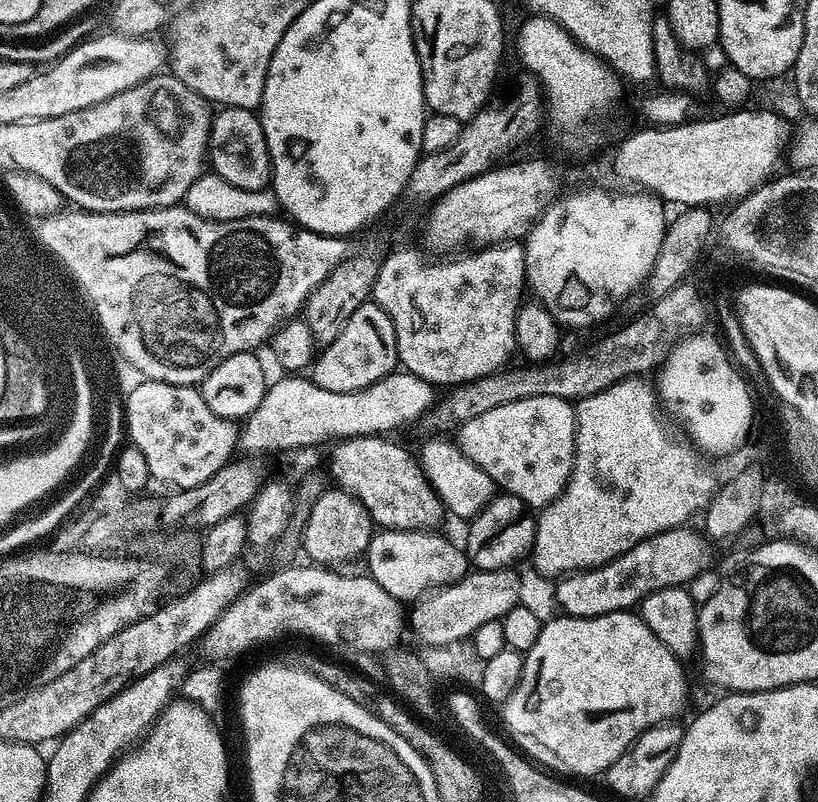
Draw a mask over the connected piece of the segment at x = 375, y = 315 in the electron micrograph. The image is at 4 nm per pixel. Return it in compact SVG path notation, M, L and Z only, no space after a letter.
M365 302L343 328L331 337L328 349L315 357L310 368L310 379L326 390L338 392L361 391L392 375L398 364L396 355L396 327L381 305Z

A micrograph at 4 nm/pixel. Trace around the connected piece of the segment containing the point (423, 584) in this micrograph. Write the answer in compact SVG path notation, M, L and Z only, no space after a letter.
M389 528L373 535L368 544L366 561L367 575L373 576L394 599L401 602L416 602L432 588L442 588L462 579L470 571L467 551L456 544L451 544L444 536L435 536L432 530L409 530Z

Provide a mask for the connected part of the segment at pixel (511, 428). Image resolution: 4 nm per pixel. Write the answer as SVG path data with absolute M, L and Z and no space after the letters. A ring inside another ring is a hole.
M557 396L522 398L518 402L506 402L506 406L494 406L478 418L470 418L459 425L458 443L470 459L490 474L493 485L500 484L507 493L522 498L529 509L543 510L553 504L568 487L572 467L576 464L576 409L569 401Z

